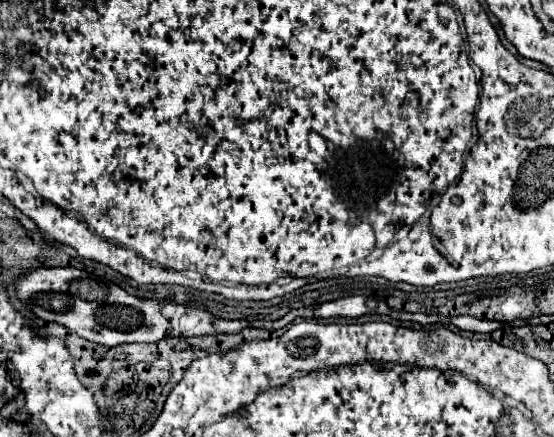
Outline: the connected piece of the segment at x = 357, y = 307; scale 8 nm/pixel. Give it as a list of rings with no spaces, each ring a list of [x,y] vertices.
[[[347,296],[333,302],[325,302],[317,308],[313,308],[315,318],[359,318],[363,314],[369,314],[371,310],[365,306],[365,296]]]

